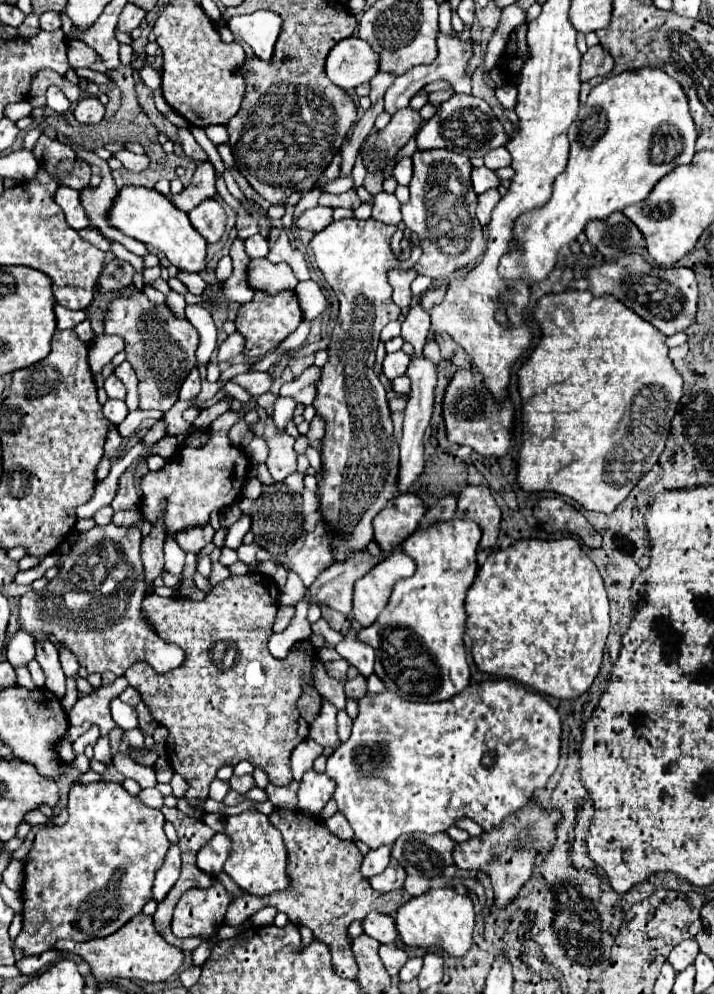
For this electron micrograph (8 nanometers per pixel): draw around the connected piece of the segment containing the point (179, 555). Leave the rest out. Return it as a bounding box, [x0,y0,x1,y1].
[165,539,185,575]

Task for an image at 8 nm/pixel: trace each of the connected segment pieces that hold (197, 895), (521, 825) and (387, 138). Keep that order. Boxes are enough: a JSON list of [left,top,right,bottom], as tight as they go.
[[173,879,229,939],[453,799,561,907],[361,107,423,171]]

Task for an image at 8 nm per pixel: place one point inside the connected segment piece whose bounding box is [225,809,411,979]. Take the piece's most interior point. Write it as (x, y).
(327, 893)

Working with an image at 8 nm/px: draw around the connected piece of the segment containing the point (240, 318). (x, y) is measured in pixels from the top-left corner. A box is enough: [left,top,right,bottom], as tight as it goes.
[235,289,303,357]

